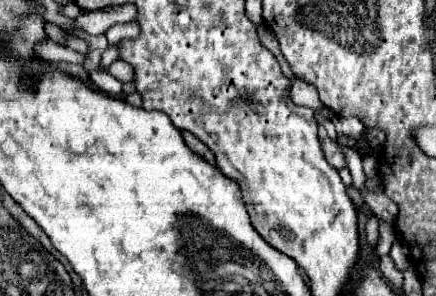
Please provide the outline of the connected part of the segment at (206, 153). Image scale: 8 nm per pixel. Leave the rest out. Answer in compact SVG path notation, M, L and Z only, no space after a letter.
M182 132L182 136L184 136L184 142L186 142L186 146L188 148L192 148L198 156L202 156L208 164L212 164L212 166L216 166L216 160L214 160L214 154L196 138L196 136L192 136L190 132Z

